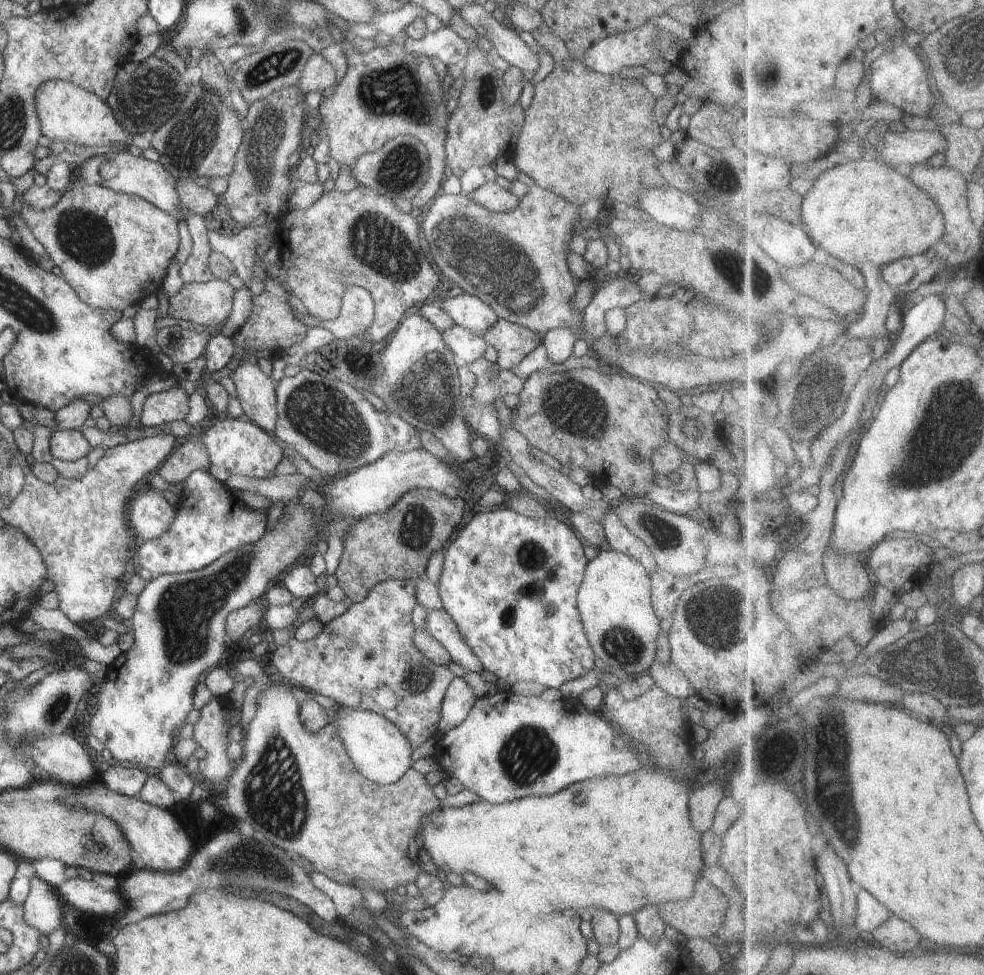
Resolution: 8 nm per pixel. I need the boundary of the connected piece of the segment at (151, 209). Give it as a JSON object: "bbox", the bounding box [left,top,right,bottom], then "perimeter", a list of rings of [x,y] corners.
{"bbox":[19,185,180,311],"perimeter":[[[100,185],[71,186],[46,210],[23,205],[19,212],[34,238],[44,246],[49,258],[60,268],[76,296],[92,308],[122,311],[128,306],[140,305],[148,296],[162,293],[162,281],[168,264],[176,256],[180,245],[179,221],[147,200],[128,193],[114,192]]]}

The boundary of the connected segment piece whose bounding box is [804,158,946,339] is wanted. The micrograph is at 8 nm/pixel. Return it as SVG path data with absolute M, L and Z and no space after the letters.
M862 158L852 160L852 164L844 164L826 172L822 180L816 182L814 190L808 192L808 198L806 198L804 222L810 228L810 236L820 246L826 246L836 258L855 266L867 278L866 289L870 292L870 296L865 308L865 317L861 320L852 318L846 335L861 339L888 338L890 336L888 316L894 310L898 297L892 293L894 288L885 280L882 268L902 258L925 254L944 238L946 214L940 208L940 204L928 192L924 192L906 170L893 167L882 158Z

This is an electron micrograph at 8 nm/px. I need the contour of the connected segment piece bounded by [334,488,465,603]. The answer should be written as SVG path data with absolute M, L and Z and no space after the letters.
M414 488L406 492L392 508L380 514L370 514L358 519L344 534L344 552L334 575L338 586L353 603L364 600L376 584L390 579L413 580L424 576L428 560L436 550L442 550L456 526L464 516L464 499L459 494L441 493Z

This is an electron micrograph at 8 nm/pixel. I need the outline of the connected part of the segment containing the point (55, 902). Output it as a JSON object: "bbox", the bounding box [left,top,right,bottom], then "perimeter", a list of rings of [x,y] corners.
{"bbox":[23,878,66,938],"perimeter":[[[36,878],[32,881],[31,893],[23,904],[24,924],[51,938],[52,932],[63,925],[66,908],[62,906],[55,887]]]}

